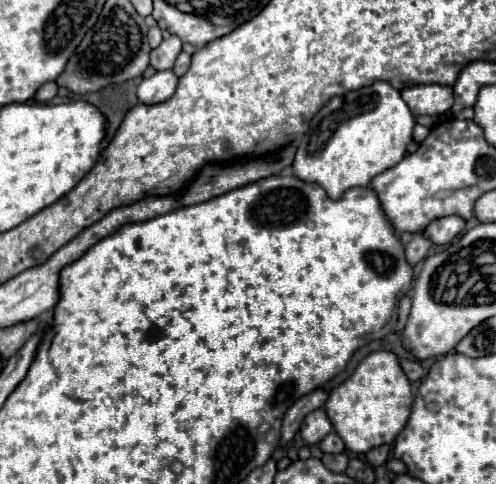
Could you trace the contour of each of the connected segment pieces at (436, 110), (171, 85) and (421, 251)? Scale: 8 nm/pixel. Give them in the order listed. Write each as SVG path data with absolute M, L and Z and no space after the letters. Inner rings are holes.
M420 84L420 86L408 86L402 92L404 102L408 102L408 108L414 116L424 114L444 114L452 108L454 96L450 86L438 86L438 84Z
M160 70L152 78L144 78L138 86L138 100L144 104L158 104L168 100L176 90L178 78L172 70Z
M416 232L414 238L410 240L410 244L406 246L406 262L410 266L416 266L418 262L422 262L424 256L428 254L430 246L432 244L428 242L428 238L424 238L424 232Z

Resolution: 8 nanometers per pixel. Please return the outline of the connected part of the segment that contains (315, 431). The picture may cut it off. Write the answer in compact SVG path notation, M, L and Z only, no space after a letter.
M322 408L308 414L304 418L304 422L302 422L302 428L300 428L302 438L308 444L318 444L330 432L332 432L332 424L330 424L330 420L328 420L328 416L326 416L326 412Z

